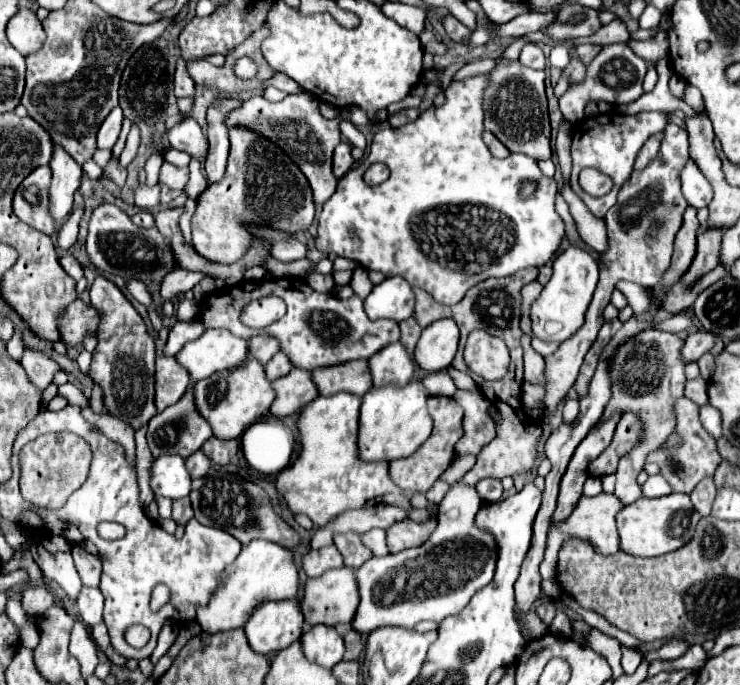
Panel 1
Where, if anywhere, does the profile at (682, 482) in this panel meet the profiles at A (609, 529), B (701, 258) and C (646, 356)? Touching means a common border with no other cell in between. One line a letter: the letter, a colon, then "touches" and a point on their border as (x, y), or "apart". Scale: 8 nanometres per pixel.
A: apart
B: apart
C: touches (674, 414)

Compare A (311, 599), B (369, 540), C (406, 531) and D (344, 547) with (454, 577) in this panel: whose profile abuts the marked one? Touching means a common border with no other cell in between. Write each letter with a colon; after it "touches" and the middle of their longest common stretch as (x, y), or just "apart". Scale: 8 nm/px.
A: touches (358, 597)
B: touches (381, 556)
C: touches (417, 545)
D: touches (364, 562)

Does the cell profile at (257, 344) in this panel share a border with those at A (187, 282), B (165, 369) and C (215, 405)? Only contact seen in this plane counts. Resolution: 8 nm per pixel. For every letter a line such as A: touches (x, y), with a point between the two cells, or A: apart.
A: apart
B: apart
C: touches (256, 360)

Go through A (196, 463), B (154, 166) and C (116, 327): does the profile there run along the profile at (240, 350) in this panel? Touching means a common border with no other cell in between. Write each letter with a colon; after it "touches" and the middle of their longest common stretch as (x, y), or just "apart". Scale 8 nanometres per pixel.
A: apart
B: apart
C: apart

